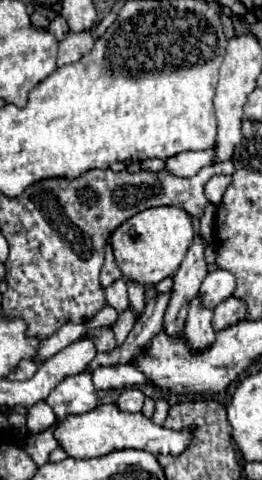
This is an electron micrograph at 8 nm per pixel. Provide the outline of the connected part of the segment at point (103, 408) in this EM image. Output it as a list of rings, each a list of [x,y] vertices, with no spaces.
[[[114,403],[110,405],[98,405],[96,409],[82,413],[82,415],[68,415],[54,425],[54,439],[58,445],[68,453],[68,457],[74,459],[86,459],[86,457],[100,457],[110,451],[118,449],[144,449],[154,455],[180,455],[188,443],[190,443],[190,429],[172,431],[164,429],[160,425],[154,425],[148,417],[142,413],[136,415],[124,415]]]

